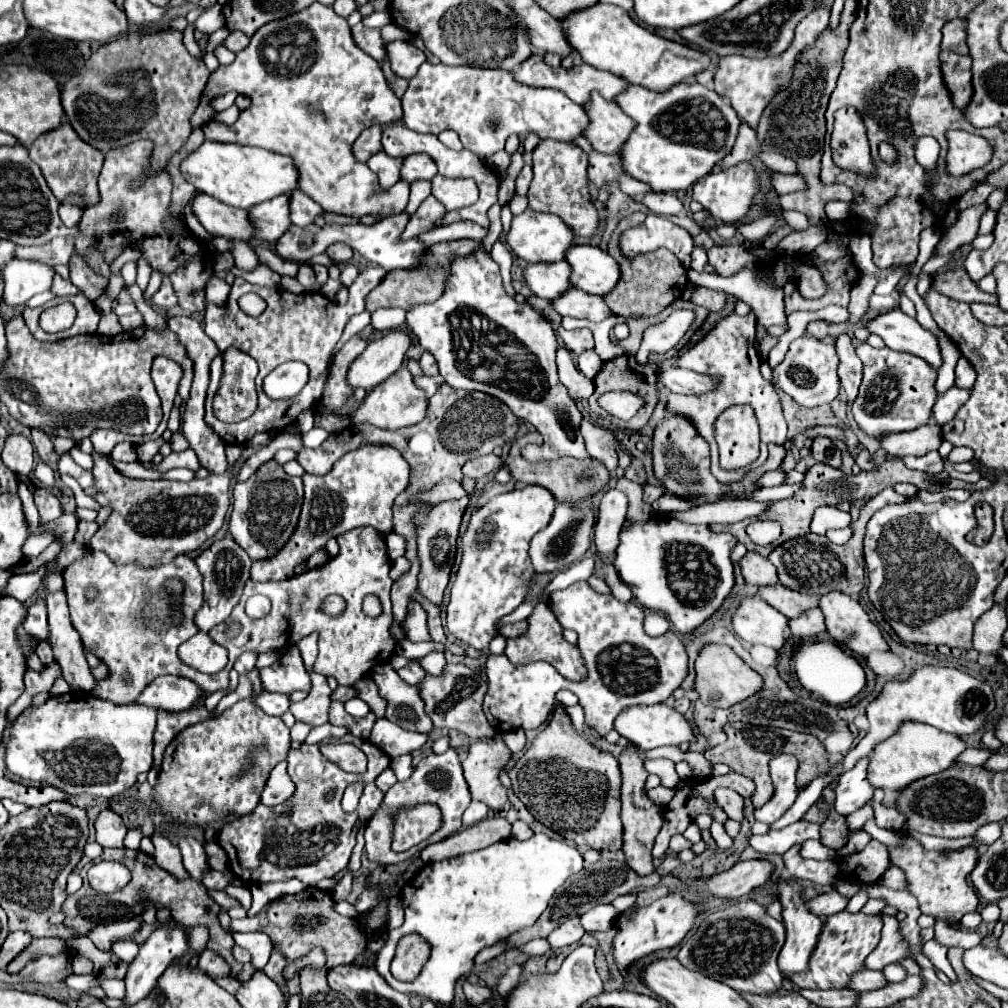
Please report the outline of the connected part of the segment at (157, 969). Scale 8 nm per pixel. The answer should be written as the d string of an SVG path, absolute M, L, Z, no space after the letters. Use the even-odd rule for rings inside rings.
M166 923L166 925L158 925L152 935L148 937L148 941L144 945L140 945L138 955L134 957L134 961L128 965L126 971L126 995L122 997L124 1005L134 1005L138 1003L146 993L150 993L150 989L154 987L154 981L160 977L160 973L166 969L166 965L170 965L172 961L176 961L180 955L184 955L188 951L188 943L186 943L186 935L184 929L180 925L174 923Z

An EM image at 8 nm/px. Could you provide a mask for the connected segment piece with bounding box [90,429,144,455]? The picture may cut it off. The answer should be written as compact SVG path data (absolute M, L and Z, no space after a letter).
M94 429L92 435L90 435L90 441L94 445L94 449L102 455L110 455L112 449L122 443L122 441L128 441L132 445L140 445L144 443L144 437L130 437L130 435L124 435L120 431L114 431L114 429Z

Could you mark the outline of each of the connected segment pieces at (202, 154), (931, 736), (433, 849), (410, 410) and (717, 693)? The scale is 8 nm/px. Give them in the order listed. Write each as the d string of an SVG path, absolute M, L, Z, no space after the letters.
M204 141L198 149L186 155L180 165L180 173L198 191L238 209L250 209L252 205L298 187L296 169L290 157L260 147L242 147L238 143Z
M904 721L898 727L898 733L888 737L886 741L880 741L874 747L868 763L868 781L872 787L880 789L890 789L890 791L904 789L910 781L916 781L918 777L934 775L942 769L948 769L966 747L968 745L958 735L938 731L924 723Z
M488 817L478 821L476 825L454 833L452 837L428 845L422 853L420 859L424 863L428 861L444 861L450 857L458 857L464 853L472 853L472 851L480 851L486 849L492 843L504 841L510 837L510 823L504 817Z
M402 367L394 375L390 375L376 391L372 391L372 395L366 397L366 401L362 405L362 415L356 417L356 423L358 425L370 423L370 425L386 429L386 431L398 431L402 427L410 427L410 425L422 421L427 407L426 393L414 385L414 375L406 367Z
M708 643L702 647L698 659L696 659L696 681L694 691L698 693L698 699L704 705L710 707L730 707L750 695L754 695L762 687L762 677L750 669L728 645L716 645Z

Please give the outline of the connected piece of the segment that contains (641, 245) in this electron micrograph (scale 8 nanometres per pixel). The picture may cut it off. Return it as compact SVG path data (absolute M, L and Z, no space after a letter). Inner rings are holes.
M648 213L642 227L634 227L622 234L619 246L623 256L628 259L664 247L672 251L684 267L688 267L694 241L686 229L674 225L666 217Z

